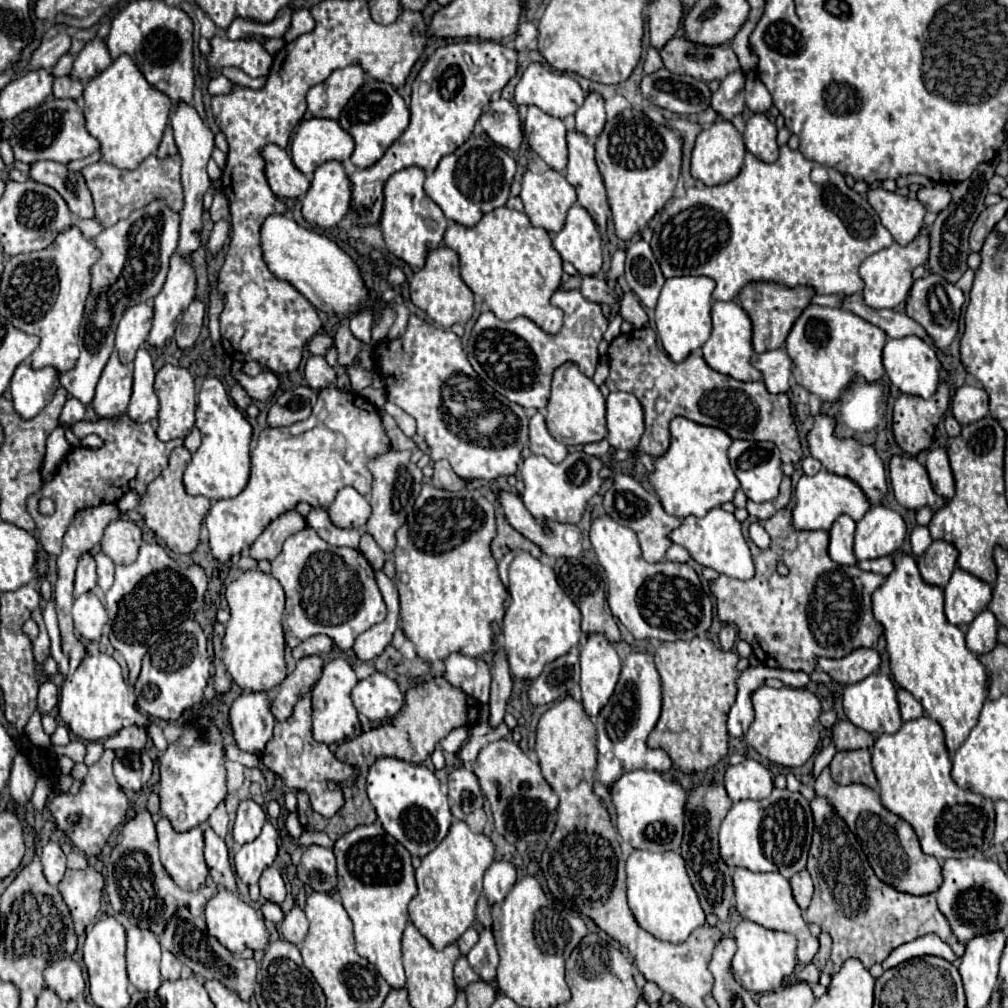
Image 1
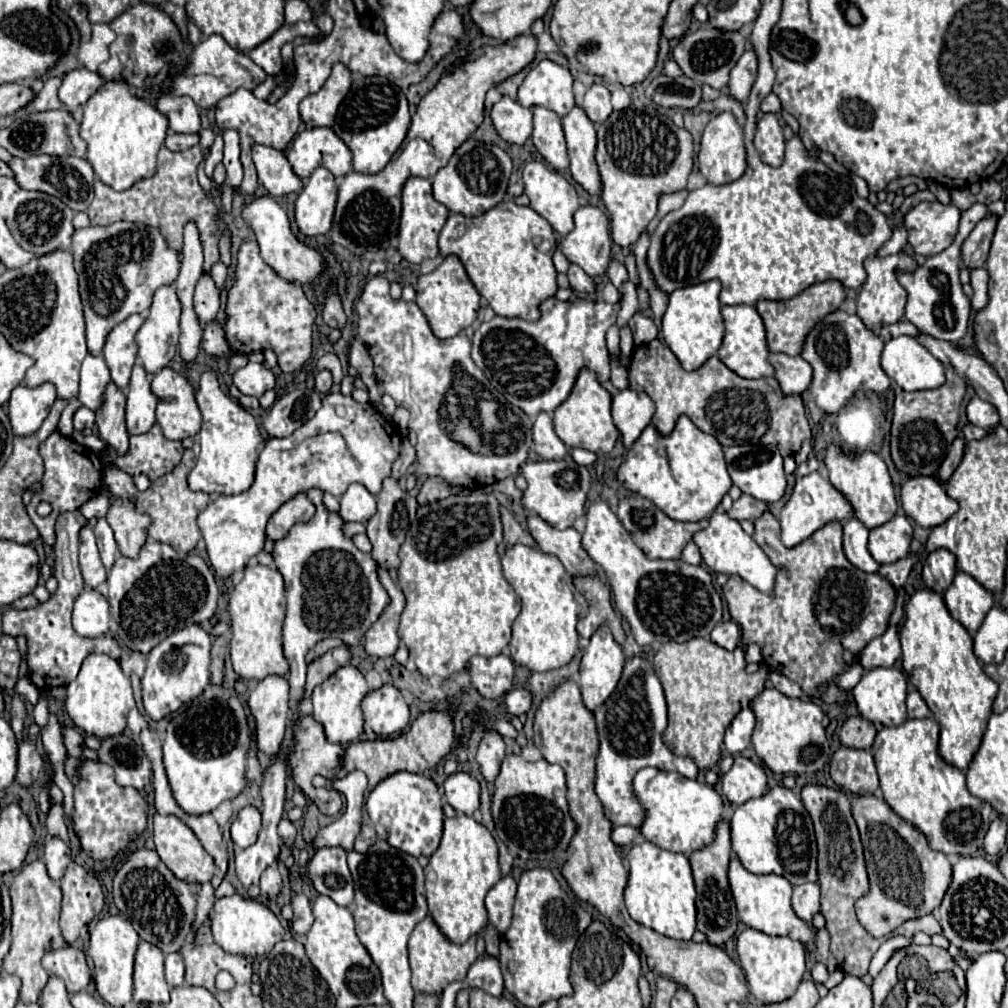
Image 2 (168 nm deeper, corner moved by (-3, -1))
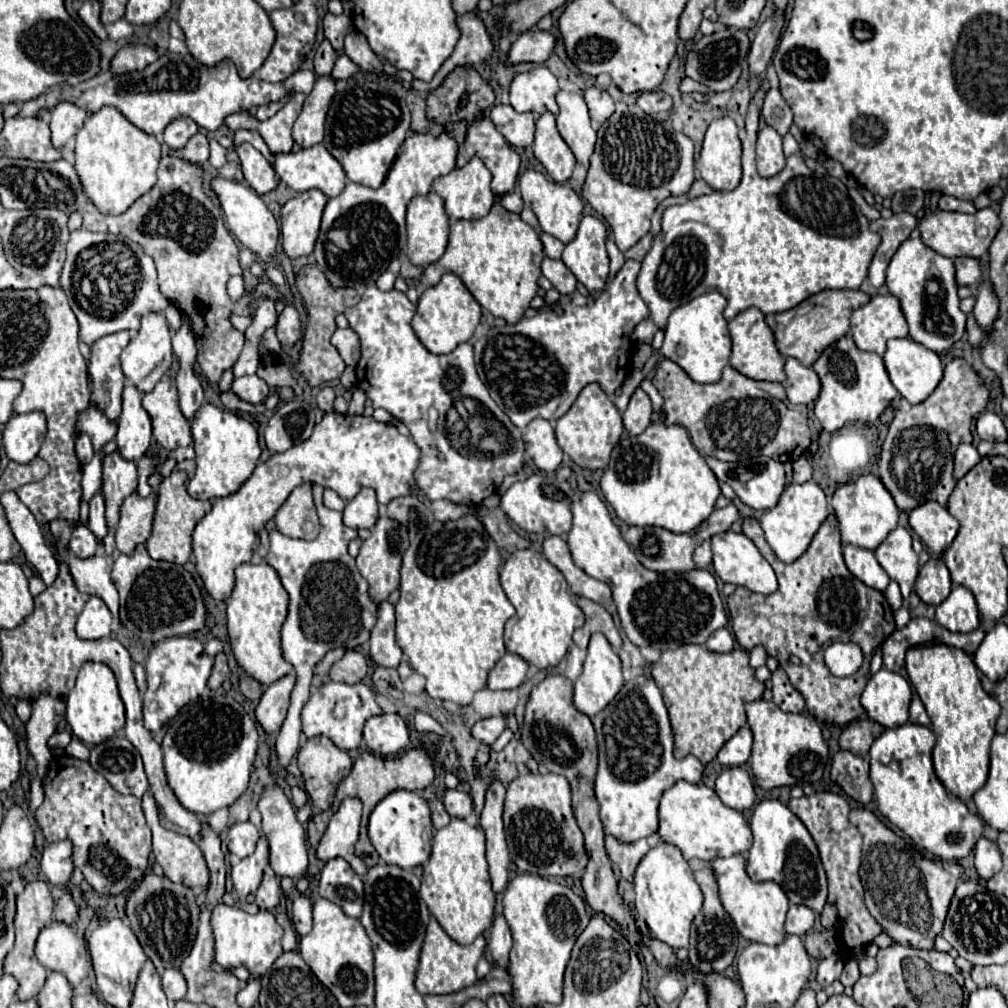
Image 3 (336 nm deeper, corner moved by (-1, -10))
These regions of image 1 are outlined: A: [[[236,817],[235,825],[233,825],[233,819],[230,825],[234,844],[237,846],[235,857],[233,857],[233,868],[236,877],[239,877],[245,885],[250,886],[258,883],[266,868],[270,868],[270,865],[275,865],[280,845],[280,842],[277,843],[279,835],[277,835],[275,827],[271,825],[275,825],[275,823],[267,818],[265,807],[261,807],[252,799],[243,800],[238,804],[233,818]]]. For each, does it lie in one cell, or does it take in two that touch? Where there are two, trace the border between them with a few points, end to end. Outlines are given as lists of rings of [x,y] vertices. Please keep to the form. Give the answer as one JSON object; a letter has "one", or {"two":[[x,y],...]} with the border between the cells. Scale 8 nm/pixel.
{"A":{"two":[[267,818],[262,824],[258,835],[237,847]]}}

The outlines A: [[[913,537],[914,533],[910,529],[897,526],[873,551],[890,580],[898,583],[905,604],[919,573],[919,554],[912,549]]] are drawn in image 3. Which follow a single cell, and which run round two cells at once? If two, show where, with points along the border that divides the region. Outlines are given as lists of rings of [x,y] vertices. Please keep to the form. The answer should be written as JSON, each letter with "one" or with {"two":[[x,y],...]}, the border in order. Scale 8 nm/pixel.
{"A":"one"}

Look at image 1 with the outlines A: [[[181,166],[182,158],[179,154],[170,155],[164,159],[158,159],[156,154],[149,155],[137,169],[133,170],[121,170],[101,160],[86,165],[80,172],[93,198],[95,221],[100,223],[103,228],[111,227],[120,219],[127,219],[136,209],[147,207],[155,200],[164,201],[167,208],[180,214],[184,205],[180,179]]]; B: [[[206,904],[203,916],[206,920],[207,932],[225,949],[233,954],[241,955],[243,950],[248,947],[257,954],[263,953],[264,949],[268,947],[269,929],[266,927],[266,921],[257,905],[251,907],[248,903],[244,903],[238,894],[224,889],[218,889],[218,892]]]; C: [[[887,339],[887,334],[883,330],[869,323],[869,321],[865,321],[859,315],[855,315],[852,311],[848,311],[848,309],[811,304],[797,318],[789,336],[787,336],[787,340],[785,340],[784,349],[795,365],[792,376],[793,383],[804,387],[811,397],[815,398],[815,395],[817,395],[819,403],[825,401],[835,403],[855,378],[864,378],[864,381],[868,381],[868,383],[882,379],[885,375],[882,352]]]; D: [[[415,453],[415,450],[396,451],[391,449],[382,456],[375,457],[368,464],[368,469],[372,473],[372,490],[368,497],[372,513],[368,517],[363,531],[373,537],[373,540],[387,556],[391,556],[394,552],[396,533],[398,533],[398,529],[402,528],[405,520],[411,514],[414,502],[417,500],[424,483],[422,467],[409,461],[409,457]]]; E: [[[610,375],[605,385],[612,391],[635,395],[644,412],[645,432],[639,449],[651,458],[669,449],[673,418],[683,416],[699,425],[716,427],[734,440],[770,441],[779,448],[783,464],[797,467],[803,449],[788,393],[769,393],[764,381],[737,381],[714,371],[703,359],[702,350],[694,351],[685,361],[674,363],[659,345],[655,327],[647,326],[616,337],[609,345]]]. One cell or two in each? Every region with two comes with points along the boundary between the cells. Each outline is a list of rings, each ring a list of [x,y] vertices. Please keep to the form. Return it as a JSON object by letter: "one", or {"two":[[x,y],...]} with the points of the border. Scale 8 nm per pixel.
{"A":"one","B":"one","C":"one","D":"one","E":"one"}

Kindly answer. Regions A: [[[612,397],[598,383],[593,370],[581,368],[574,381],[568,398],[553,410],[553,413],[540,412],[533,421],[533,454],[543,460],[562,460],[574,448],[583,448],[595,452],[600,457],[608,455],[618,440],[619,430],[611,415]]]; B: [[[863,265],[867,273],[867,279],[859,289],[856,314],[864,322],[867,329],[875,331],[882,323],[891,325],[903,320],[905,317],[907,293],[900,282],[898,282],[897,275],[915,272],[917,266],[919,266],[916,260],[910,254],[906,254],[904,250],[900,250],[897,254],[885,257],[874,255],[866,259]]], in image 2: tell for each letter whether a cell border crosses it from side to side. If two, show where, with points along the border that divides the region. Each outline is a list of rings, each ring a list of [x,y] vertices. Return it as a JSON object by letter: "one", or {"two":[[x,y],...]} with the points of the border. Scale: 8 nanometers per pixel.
{"A":{"two":[[553,413],[553,429],[557,437],[569,450]]},"B":"one"}

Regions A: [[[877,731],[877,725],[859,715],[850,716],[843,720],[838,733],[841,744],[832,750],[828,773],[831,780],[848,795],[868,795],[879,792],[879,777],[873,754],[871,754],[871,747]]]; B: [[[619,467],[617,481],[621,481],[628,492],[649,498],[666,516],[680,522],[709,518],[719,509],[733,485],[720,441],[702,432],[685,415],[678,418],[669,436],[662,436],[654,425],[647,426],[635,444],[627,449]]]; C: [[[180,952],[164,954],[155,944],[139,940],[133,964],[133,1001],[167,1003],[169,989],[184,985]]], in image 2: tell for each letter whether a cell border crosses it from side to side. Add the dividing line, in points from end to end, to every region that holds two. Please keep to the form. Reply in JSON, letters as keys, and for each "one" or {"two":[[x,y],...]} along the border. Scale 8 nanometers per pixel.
{"A":{"two":[[840,745],[855,748],[870,750]]},"B":"one","C":{"two":[[165,954],[164,976],[170,987]]}}

